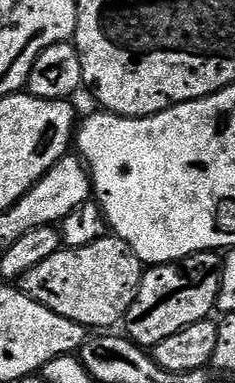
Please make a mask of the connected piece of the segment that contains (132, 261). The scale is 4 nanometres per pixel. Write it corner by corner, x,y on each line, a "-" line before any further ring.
107,236
92,244
84,244
84,248
63,248
48,256
48,260
40,260
36,268
32,268
20,280
20,289
29,298
35,298
44,308
72,320
87,328
93,326
114,326
125,319
128,308
136,300
136,292
142,283
144,264
132,252
129,244
120,237

